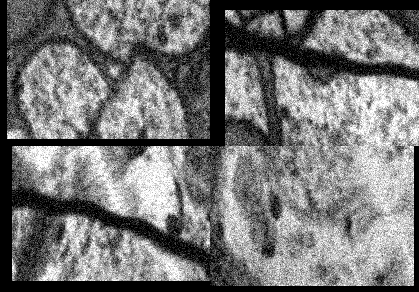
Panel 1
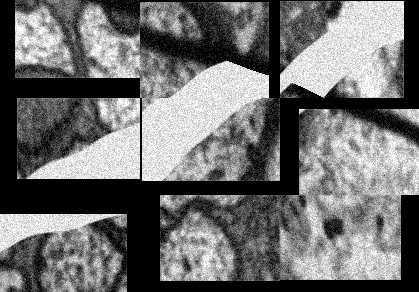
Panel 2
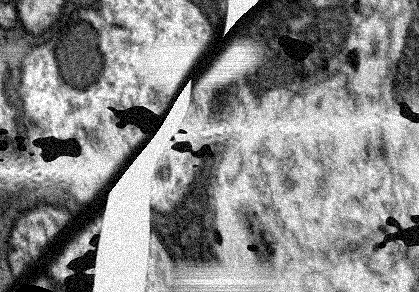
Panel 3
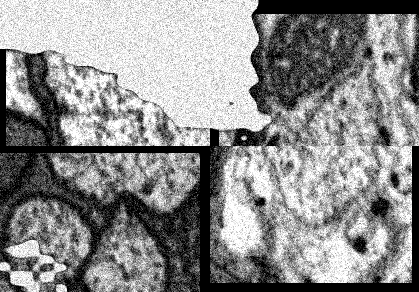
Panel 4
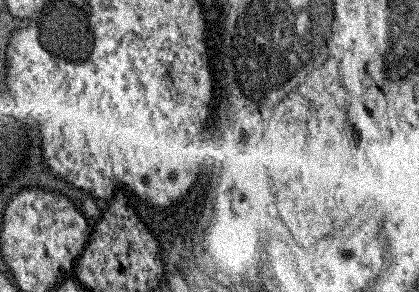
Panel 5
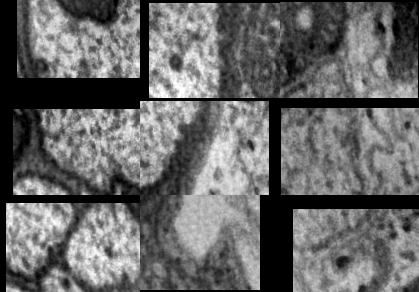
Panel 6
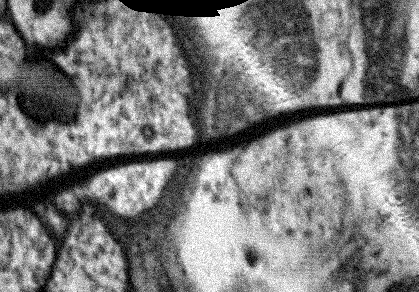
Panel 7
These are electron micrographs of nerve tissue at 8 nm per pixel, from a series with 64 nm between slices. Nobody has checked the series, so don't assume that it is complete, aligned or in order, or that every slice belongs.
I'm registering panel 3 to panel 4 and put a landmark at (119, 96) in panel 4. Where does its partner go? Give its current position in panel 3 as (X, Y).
(91, 115)

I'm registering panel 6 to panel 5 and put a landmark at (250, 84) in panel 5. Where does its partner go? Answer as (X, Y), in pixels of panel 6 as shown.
(263, 76)

